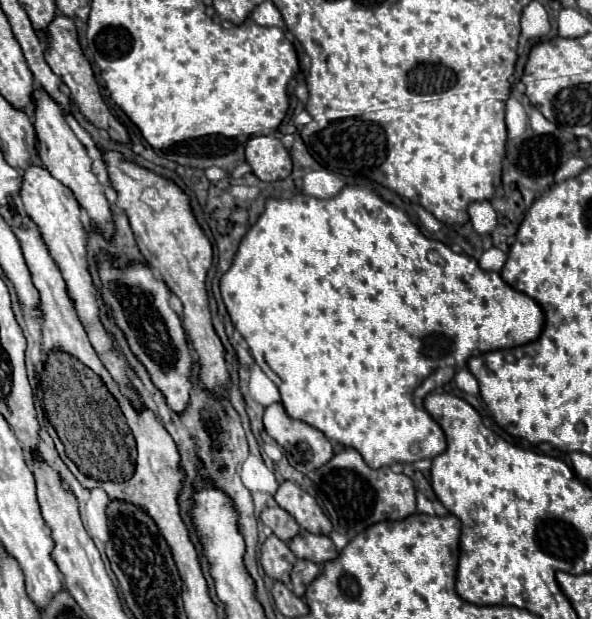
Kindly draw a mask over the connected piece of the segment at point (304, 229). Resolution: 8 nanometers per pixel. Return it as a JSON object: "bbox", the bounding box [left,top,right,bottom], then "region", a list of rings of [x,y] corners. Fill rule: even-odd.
{"bbox":[221,185,545,470],"region":[[[347,185],[337,196],[329,200],[319,200],[303,194],[297,194],[289,200],[269,198],[265,204],[265,212],[243,236],[231,268],[221,278],[221,296],[235,328],[247,340],[255,362],[277,384],[287,414],[321,430],[329,440],[337,440],[343,446],[355,448],[365,458],[369,468],[375,470],[397,462],[407,464],[417,462],[421,458],[435,458],[437,454],[441,454],[445,450],[445,434],[441,426],[437,426],[437,422],[425,410],[425,396],[437,390],[439,386],[451,382],[453,376],[467,366],[467,360],[471,356],[529,344],[539,338],[545,324],[541,306],[537,306],[537,302],[527,294],[513,290],[499,276],[499,272],[481,270],[475,258],[455,254],[445,244],[427,238],[403,210],[383,202],[375,192],[359,185]],[[431,252],[435,252],[439,258],[431,260]]]}

